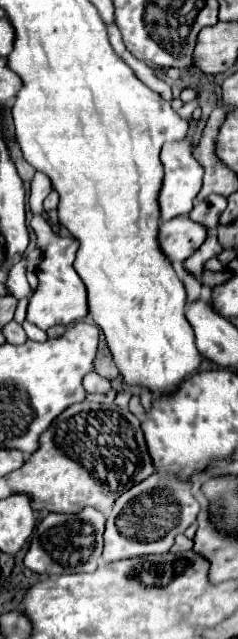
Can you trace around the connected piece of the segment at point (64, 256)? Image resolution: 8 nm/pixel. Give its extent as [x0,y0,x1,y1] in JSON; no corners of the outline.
[27,217,87,331]

